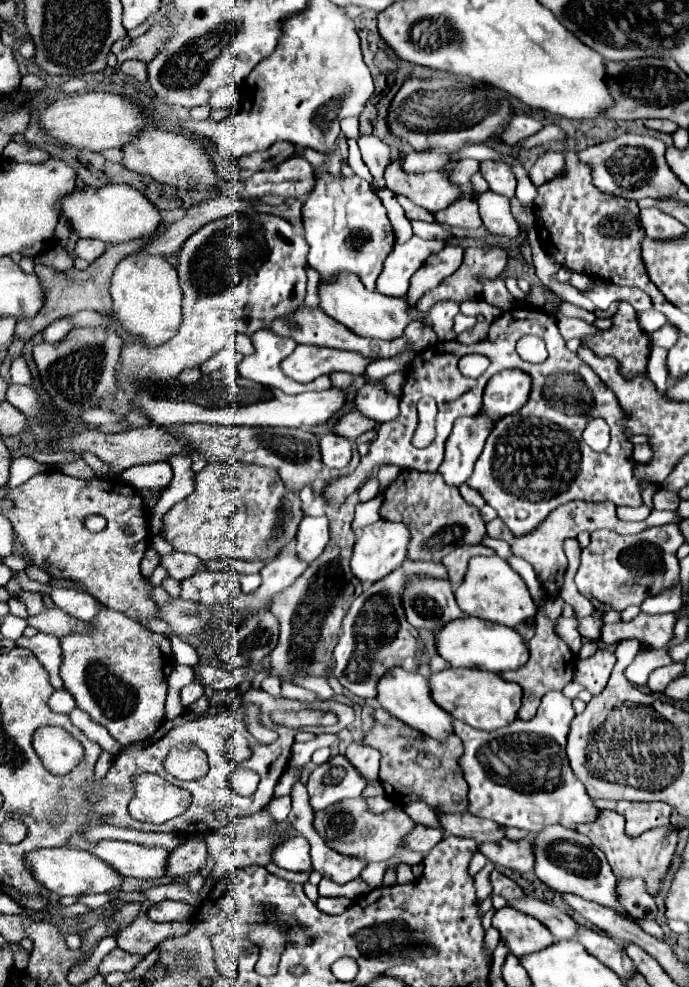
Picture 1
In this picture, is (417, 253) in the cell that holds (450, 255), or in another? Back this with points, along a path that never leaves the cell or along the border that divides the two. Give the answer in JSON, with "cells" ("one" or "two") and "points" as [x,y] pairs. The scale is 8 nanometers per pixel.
{"cells":"two","points":[[406,297],[410,287],[410,280],[416,273],[416,270],[433,253],[440,252],[447,243]]}

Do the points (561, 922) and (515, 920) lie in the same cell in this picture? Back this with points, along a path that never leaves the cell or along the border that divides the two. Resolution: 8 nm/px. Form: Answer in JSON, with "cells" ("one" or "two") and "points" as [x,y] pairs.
{"cells":"two","points":[[509,905],[540,920],[550,930],[556,940]]}

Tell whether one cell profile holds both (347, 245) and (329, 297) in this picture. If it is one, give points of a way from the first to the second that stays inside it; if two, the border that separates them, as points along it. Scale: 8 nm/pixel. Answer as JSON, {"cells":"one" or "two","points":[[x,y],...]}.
{"cells":"two","points":[[319,283],[327,284],[333,279],[337,279],[344,272],[351,272],[353,275],[358,276],[360,282],[364,284],[369,292],[376,291]]}

